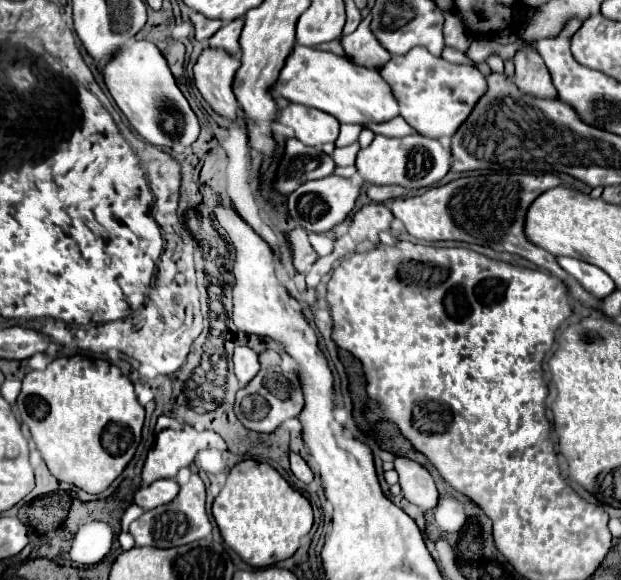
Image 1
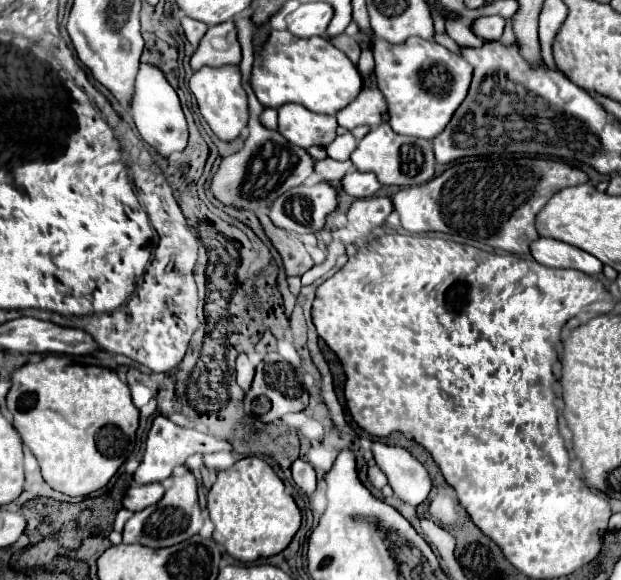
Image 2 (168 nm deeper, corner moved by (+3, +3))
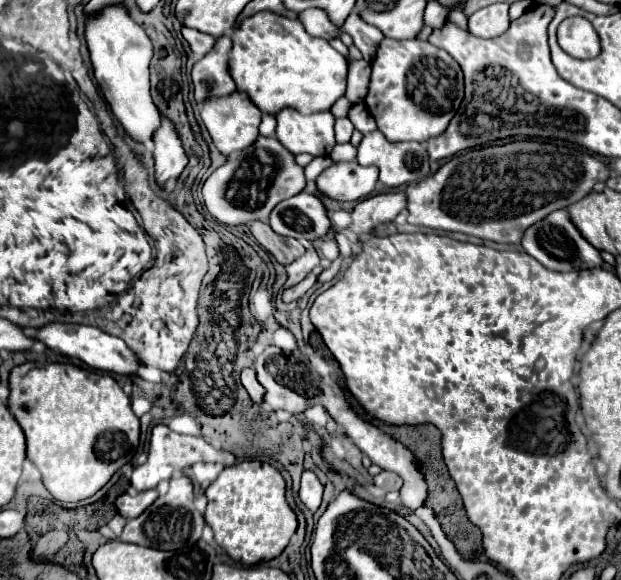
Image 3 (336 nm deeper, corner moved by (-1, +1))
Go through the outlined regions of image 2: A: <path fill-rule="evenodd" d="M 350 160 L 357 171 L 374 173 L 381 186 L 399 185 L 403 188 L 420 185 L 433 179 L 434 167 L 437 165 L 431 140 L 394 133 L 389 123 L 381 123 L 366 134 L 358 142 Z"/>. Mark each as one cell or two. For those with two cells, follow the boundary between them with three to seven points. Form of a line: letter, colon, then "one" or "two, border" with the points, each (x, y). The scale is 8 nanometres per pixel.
A: one

